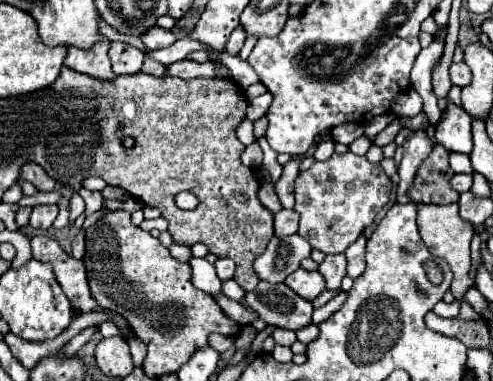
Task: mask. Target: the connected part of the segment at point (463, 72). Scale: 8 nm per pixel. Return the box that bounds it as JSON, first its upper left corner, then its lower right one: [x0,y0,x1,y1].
[449,61,471,87]

